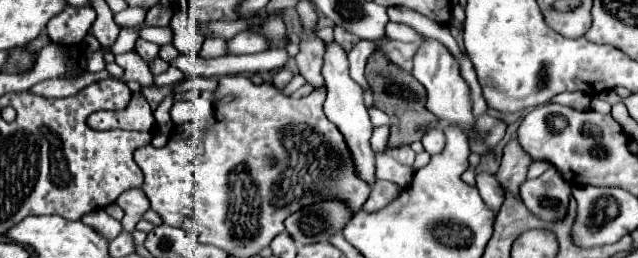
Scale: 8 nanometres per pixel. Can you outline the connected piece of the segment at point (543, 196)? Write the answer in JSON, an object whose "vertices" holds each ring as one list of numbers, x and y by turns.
{"vertices":[[551,166,539,178,525,180,519,188,519,196,533,214,539,214,547,222,553,222,567,214,571,184,567,184,559,170]]}

